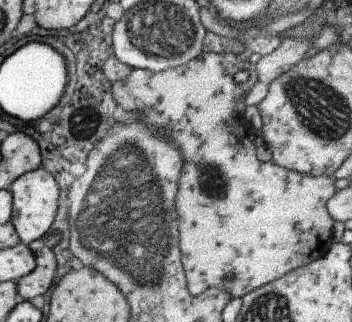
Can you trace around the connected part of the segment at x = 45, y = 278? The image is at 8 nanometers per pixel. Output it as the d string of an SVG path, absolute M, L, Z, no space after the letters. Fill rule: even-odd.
M45 238L29 243L28 247L34 254L36 267L27 276L16 281L17 292L22 301L44 295L52 287L57 270L52 245L47 244Z

